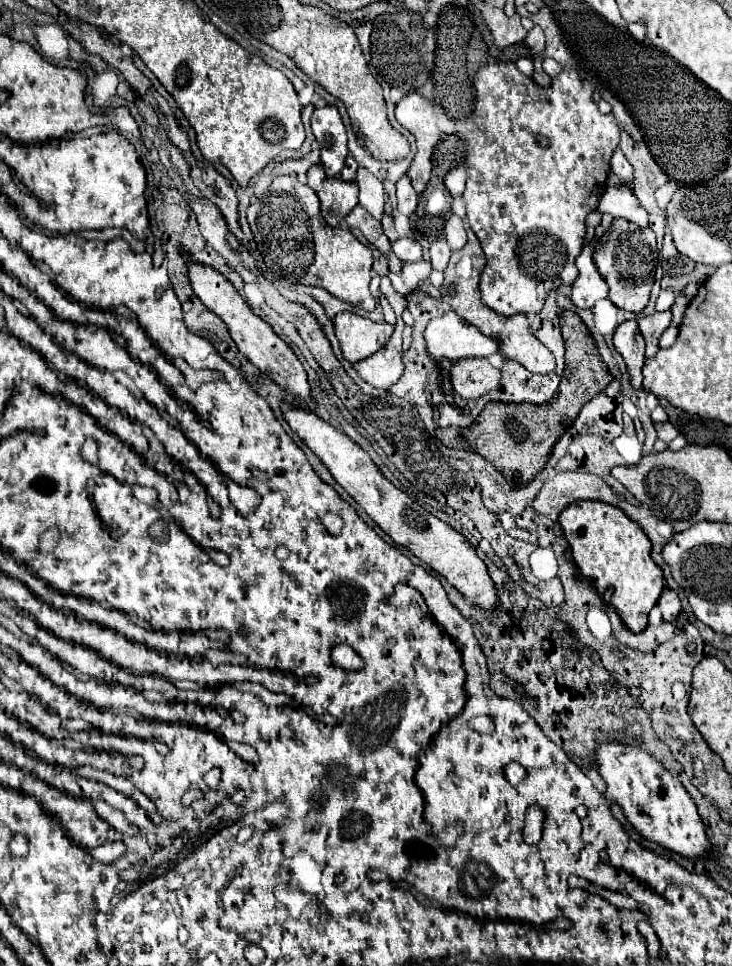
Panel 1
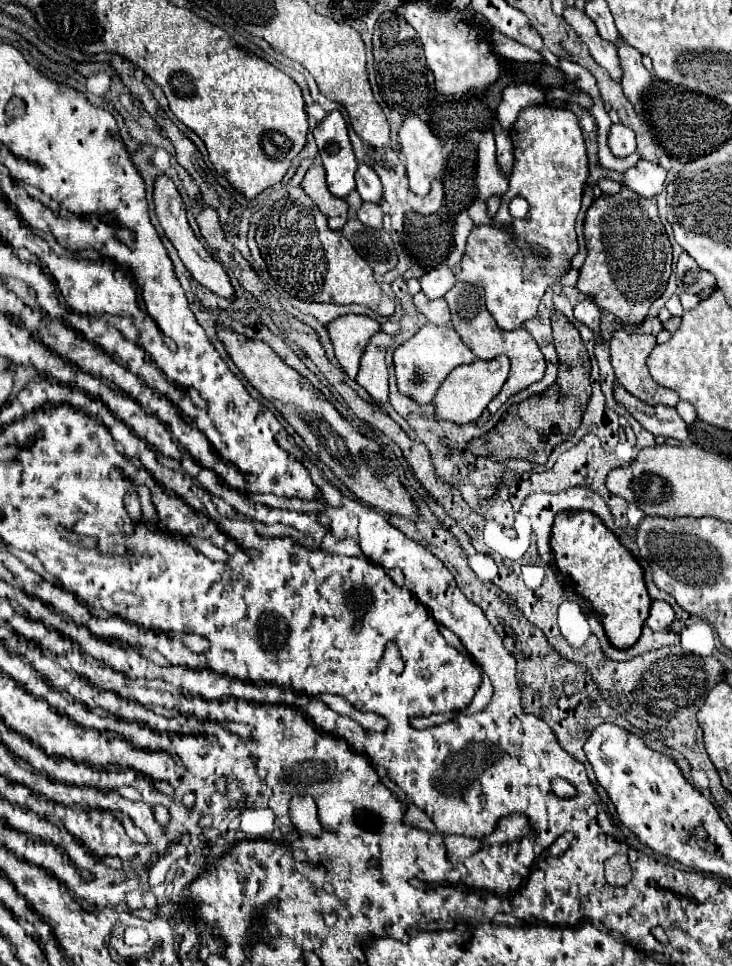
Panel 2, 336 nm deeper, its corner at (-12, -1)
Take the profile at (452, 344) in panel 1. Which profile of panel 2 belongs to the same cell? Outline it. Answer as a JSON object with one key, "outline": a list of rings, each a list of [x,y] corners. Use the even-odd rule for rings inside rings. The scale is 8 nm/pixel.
{"outline":[[[424,324],[408,342],[400,344],[394,350],[394,372],[398,390],[412,398],[418,404],[428,404],[434,400],[436,390],[440,388],[442,380],[460,364],[470,364],[474,360],[474,352],[456,336],[456,330],[446,326]]]}

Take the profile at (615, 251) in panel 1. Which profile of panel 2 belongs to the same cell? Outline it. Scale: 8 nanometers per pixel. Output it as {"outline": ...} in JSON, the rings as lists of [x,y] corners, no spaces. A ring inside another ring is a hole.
{"outline":[[[626,186],[614,196],[602,194],[586,212],[584,238],[588,254],[576,288],[620,322],[638,326],[652,302],[664,294],[672,270],[672,244],[660,222],[656,202],[638,196]]]}

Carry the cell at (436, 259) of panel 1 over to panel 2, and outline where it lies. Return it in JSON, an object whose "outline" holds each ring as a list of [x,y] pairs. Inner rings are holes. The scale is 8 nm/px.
{"outline":[[[438,266],[434,270],[428,270],[422,278],[420,278],[420,284],[422,284],[422,292],[430,298],[430,300],[436,300],[436,298],[442,298],[452,286],[454,286],[456,278],[452,274],[452,270],[448,266]]]}

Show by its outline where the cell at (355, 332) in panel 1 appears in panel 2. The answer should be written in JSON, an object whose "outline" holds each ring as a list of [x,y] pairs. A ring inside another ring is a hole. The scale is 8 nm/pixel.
{"outline":[[[346,314],[330,322],[328,336],[336,354],[336,360],[340,362],[342,370],[348,374],[348,378],[356,378],[360,356],[370,340],[372,334],[380,330],[380,324],[368,316],[360,314]]]}

